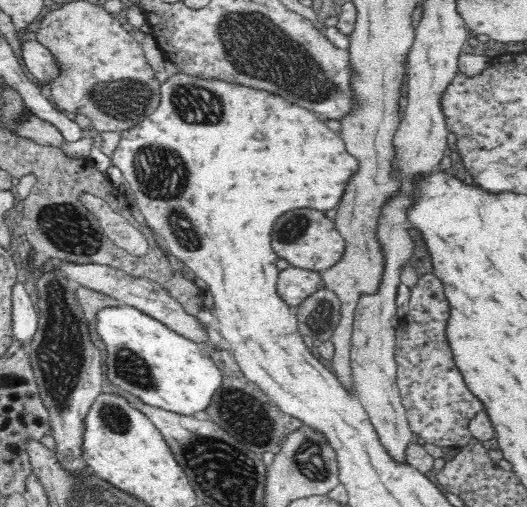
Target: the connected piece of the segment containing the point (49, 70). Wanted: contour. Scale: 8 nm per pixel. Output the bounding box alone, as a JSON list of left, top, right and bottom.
[21,41,62,84]

